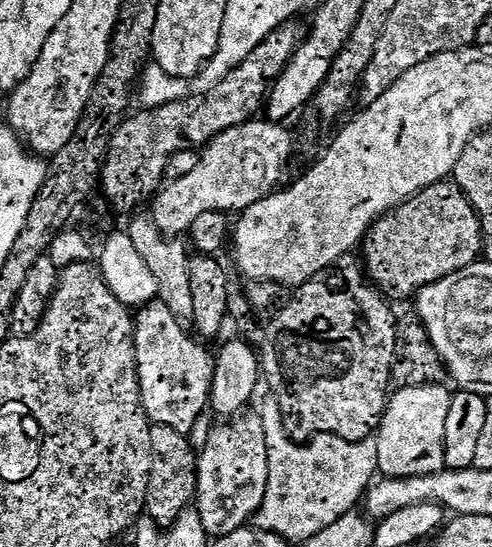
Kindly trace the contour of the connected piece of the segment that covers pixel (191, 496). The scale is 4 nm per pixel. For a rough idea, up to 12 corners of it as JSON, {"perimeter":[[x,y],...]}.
{"perimeter":[[150,426],[144,514],[168,529],[197,497],[190,436]]}

